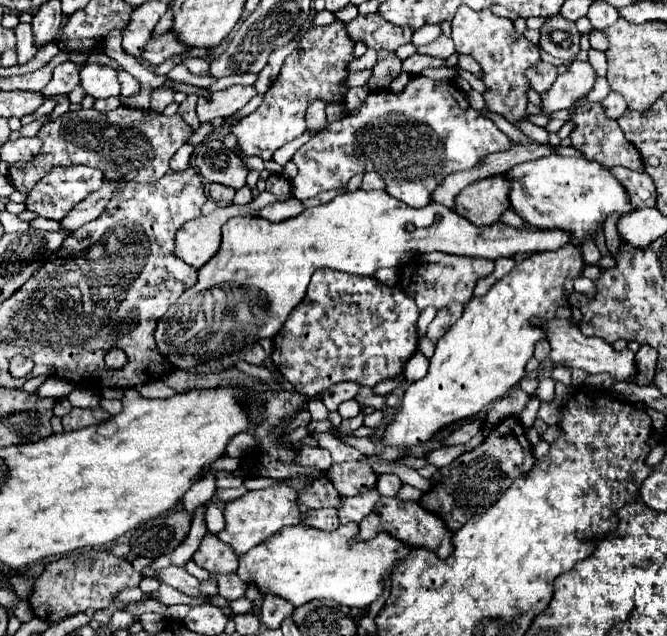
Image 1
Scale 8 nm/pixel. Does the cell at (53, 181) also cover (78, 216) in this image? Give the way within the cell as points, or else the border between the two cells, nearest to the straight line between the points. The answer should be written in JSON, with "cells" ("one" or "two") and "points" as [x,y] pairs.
{"cells":"two","points":[[60,221],[68,215],[68,212],[72,211],[72,208],[75,208],[82,200],[92,195],[92,192],[99,190],[104,185],[105,179]]}

